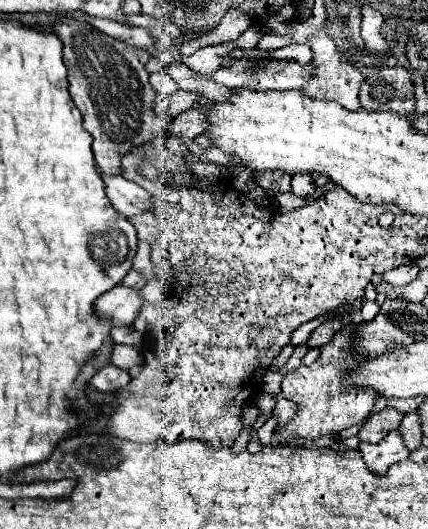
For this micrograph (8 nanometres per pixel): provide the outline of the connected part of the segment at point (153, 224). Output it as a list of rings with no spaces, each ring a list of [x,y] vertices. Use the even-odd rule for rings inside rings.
[[[141,213],[139,217],[129,217],[131,225],[137,229],[139,239],[145,239],[149,243],[153,243],[159,235],[159,219],[153,213]]]

